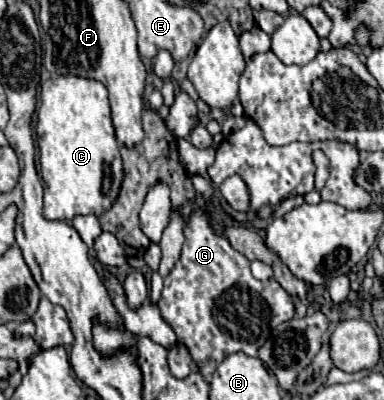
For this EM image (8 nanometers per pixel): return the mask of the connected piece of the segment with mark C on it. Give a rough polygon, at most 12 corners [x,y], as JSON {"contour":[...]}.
{"contour":[[44,80],[46,218],[100,216],[122,184],[102,82]]}

